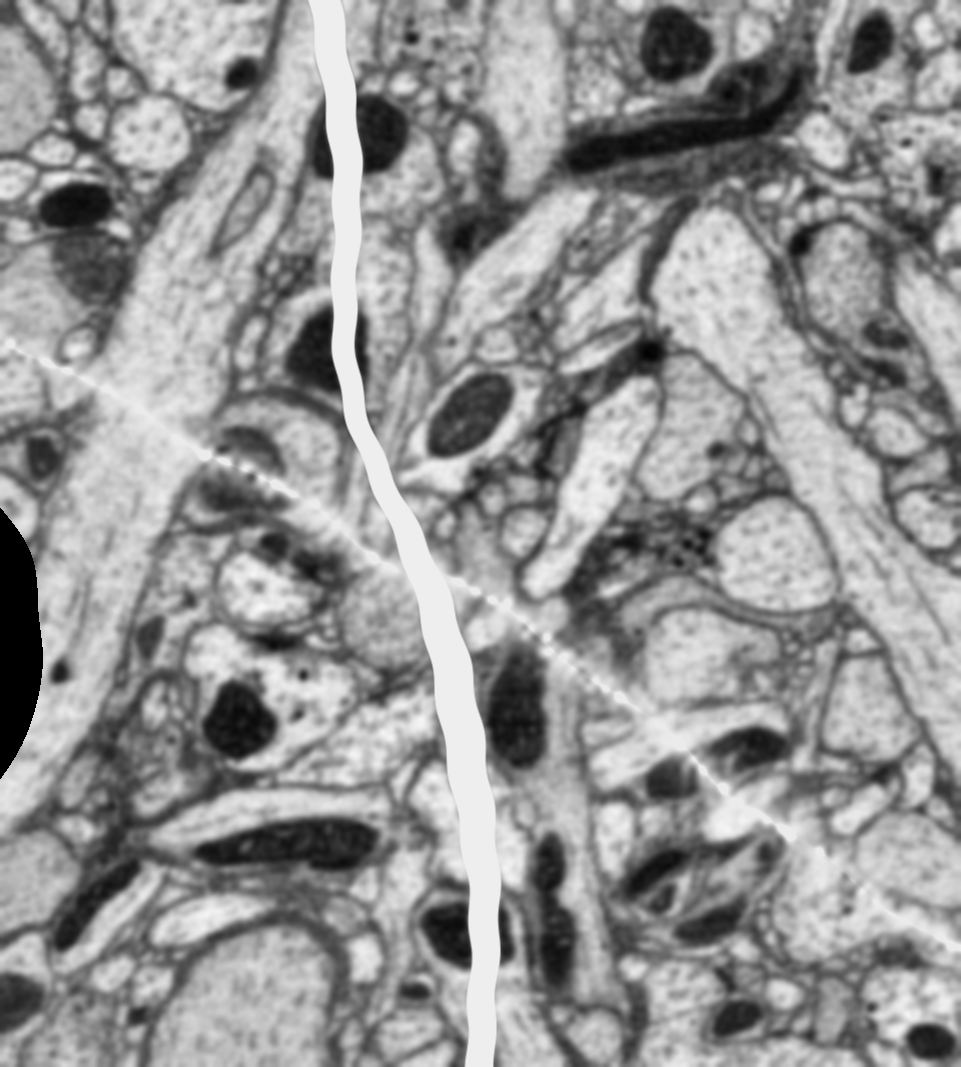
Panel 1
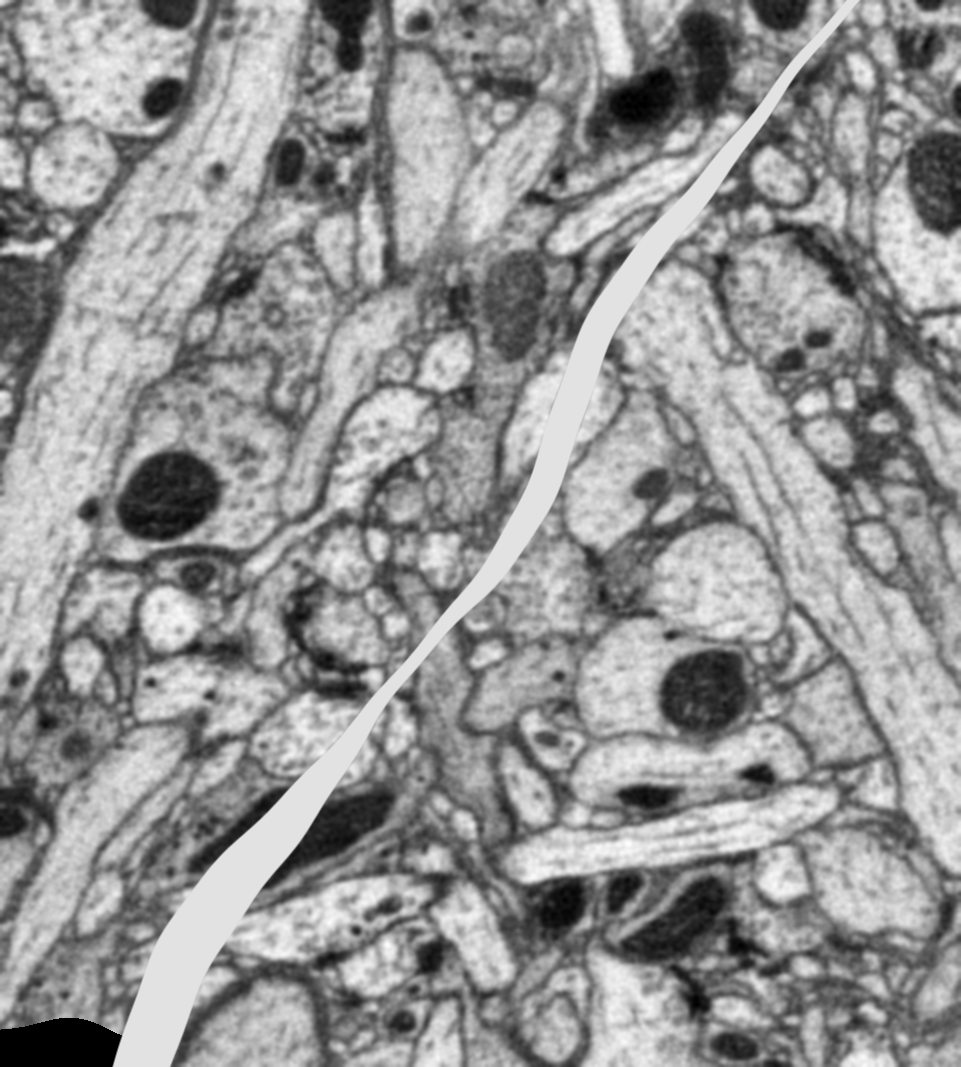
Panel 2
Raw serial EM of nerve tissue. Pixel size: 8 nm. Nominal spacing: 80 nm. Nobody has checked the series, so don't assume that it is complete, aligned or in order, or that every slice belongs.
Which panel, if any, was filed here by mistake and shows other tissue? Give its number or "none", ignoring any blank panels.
none

